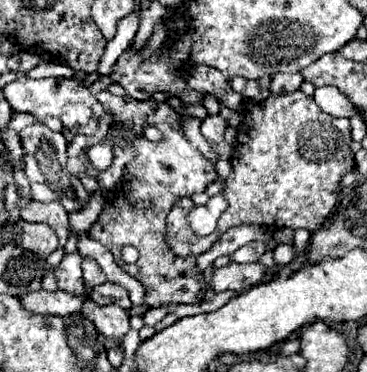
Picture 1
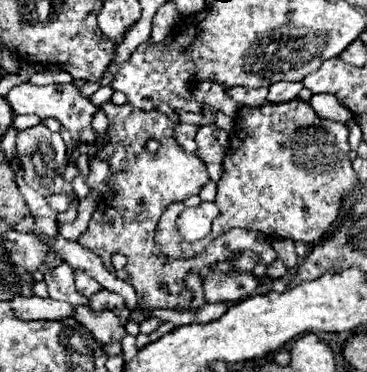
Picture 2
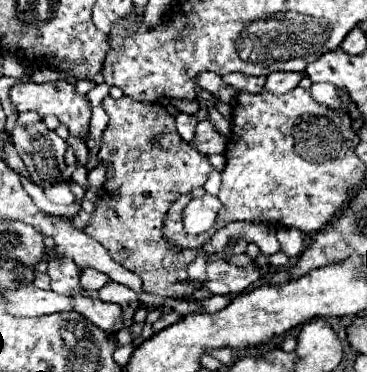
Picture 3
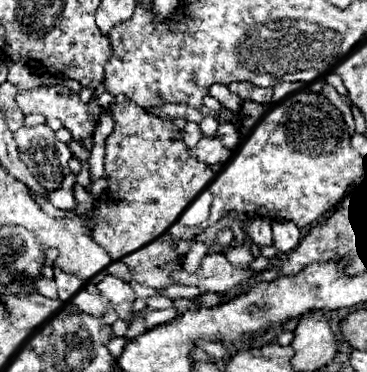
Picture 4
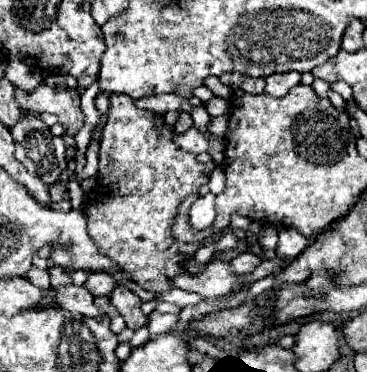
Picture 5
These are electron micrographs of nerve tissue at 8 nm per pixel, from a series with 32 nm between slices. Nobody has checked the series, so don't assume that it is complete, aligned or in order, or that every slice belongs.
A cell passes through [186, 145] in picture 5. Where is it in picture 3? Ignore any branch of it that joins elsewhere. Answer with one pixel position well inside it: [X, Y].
[210, 142]

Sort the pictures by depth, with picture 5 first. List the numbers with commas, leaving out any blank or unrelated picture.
5, 4, 3, 2, 1

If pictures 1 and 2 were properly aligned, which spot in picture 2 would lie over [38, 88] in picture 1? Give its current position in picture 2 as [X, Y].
[39, 93]

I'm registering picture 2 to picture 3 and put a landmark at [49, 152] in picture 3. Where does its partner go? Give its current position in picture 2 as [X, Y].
[49, 154]

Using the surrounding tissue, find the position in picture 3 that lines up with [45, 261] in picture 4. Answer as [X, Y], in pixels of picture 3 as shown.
[39, 254]

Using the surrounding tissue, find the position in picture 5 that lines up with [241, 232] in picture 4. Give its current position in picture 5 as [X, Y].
[246, 238]

